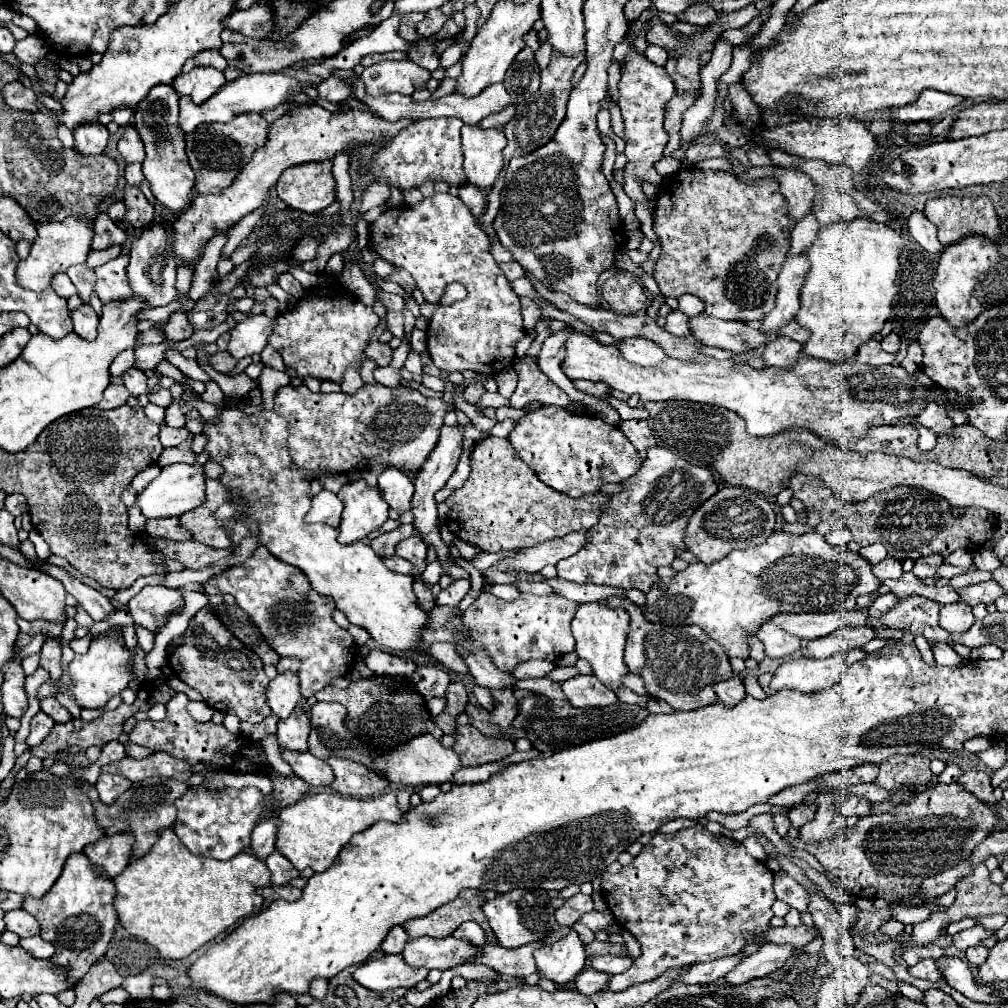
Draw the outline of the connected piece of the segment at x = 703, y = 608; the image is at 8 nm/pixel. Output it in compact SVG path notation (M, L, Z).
M773 532L761 546L749 550L729 552L723 560L715 564L695 562L687 570L677 572L673 578L663 578L651 586L645 594L647 602L641 608L645 620L661 622L669 626L701 626L713 640L717 640L729 658L749 658L749 636L753 636L763 622L777 614L795 614L795 612L833 612L833 610L853 610L855 598L861 594L871 594L879 588L881 580L873 576L871 564L865 562L859 554L849 548L831 546L819 532L813 534L787 534Z

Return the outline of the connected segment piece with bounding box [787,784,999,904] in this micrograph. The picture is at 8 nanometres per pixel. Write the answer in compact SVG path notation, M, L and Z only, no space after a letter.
M935 784L887 814L859 818L857 824L845 826L837 838L821 846L805 846L799 838L787 838L787 842L795 848L805 848L807 852L811 852L825 868L827 878L833 886L859 898L883 898L891 904L907 896L921 896L921 884L927 876L935 876L947 868L955 868L959 860L967 860L967 856L971 856L971 850L977 848L977 844L981 844L991 832L995 832L997 822L999 816L995 808L991 804L979 802L979 798L969 794L961 784Z

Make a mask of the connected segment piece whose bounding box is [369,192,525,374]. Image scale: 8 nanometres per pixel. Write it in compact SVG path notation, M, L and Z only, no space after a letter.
M435 192L429 198L423 198L415 206L407 208L389 208L385 210L373 224L371 224L371 240L369 246L379 254L385 256L393 266L405 268L417 282L417 288L423 292L427 302L439 304L447 284L459 282L467 288L467 298L453 302L451 306L439 306L433 312L433 318L427 326L427 350L433 358L433 364L443 372L463 372L465 368L483 374L495 374L505 370L515 360L515 344L525 334L523 322L519 316L519 296L513 292L509 282L505 280L501 268L493 260L489 252L489 238L479 228L471 210L451 194Z

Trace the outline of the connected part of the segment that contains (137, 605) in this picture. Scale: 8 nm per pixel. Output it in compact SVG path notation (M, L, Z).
M145 586L137 596L129 600L129 612L135 624L155 630L155 622L165 620L165 614L171 614L181 606L181 592L167 586Z

